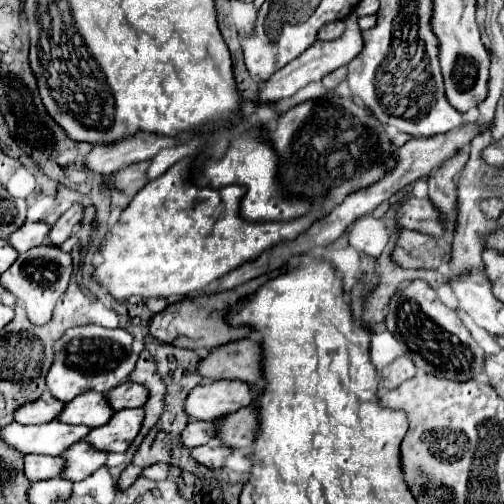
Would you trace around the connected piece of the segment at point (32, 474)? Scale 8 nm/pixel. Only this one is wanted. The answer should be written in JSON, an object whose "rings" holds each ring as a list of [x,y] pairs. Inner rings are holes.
{"rings":[[[24,455],[24,475],[30,481],[52,479],[60,475],[64,461],[62,457],[46,457],[46,455]]]}

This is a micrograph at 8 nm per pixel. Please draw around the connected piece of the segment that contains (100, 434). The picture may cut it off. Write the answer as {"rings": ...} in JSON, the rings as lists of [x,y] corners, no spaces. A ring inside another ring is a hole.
{"rings":[[[142,409],[116,411],[108,425],[92,429],[88,437],[84,437],[84,441],[96,445],[96,449],[104,449],[104,453],[124,453],[132,439],[138,435],[142,419],[144,419]]]}

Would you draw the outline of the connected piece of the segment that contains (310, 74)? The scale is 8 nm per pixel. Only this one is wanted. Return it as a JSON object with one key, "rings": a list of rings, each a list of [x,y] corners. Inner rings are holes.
{"rings":[[[352,13],[348,19],[346,19],[346,31],[340,39],[334,39],[334,41],[316,41],[312,47],[308,47],[300,57],[296,57],[292,63],[288,63],[284,69],[276,71],[266,83],[264,87],[260,89],[260,99],[262,101],[280,101],[280,99],[290,99],[300,87],[304,87],[306,83],[310,81],[318,81],[322,79],[326,73],[342,67],[342,65],[348,65],[358,53],[362,51],[362,33],[358,29],[358,17],[356,13]]]}

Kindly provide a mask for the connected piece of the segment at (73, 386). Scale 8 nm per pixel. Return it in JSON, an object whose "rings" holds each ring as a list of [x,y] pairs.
{"rings":[[[82,325],[68,329],[54,345],[54,361],[46,375],[46,387],[58,401],[72,401],[86,391],[106,393],[126,381],[138,361],[138,353],[132,351],[132,335],[124,329],[106,329],[100,325]]]}

